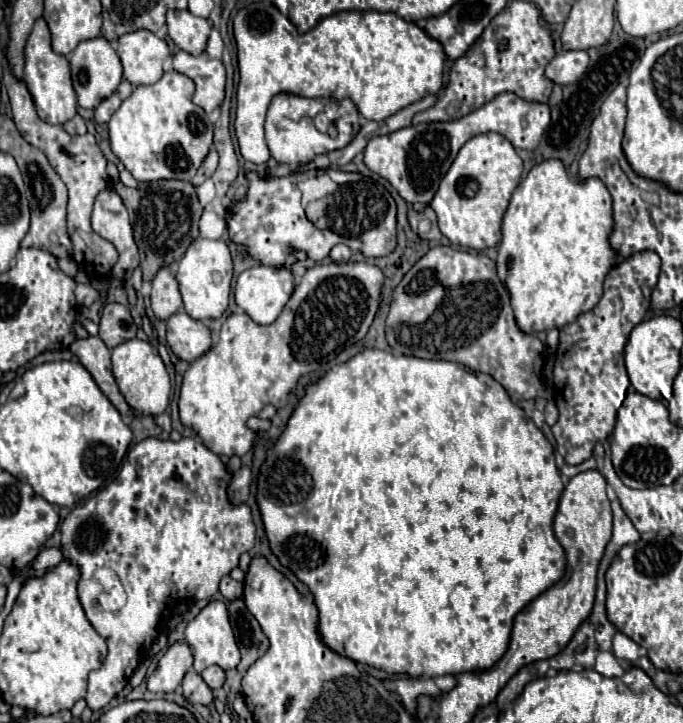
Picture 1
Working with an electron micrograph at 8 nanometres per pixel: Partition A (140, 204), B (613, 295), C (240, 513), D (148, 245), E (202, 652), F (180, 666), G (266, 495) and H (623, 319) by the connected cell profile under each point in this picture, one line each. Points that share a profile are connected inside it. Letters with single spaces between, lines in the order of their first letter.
A D
B H
C
E
F
G

